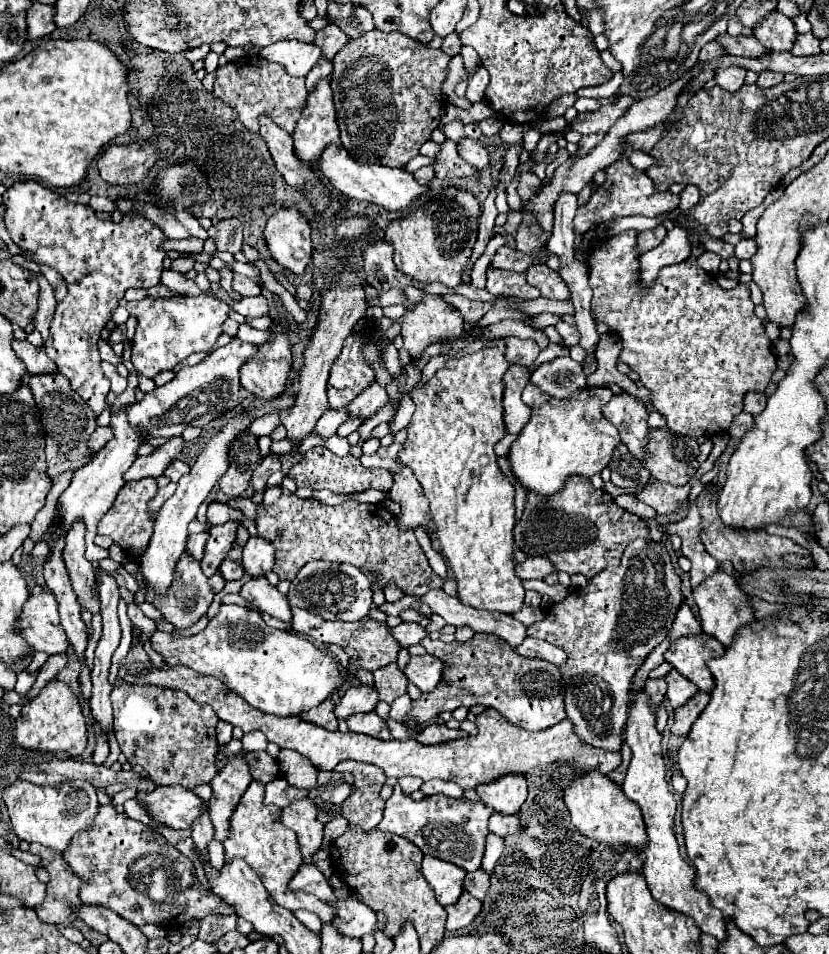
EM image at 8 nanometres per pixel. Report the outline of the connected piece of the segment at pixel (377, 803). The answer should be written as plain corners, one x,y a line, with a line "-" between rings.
354,760
340,762
333,769
339,773
342,770
352,774
356,791
343,802
341,816
349,820
349,824
361,826
363,830
373,830
381,822
385,808
385,800
379,796
385,784
383,770

